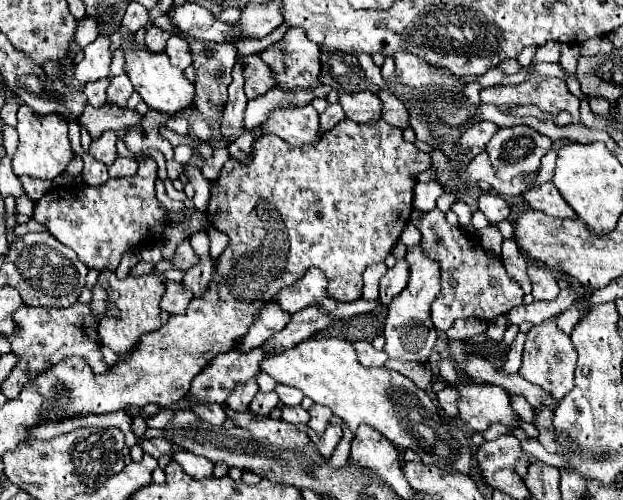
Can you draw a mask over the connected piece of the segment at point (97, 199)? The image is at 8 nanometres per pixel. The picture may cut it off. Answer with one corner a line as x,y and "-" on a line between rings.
145,158
139,162
139,170
135,176
129,178
109,178
101,186
71,186
71,188
53,188
49,190
37,204
35,204
35,220
49,228
49,232
65,246
73,248
75,254
81,258
81,262
87,268
95,270
113,270
119,266
121,256
131,250
133,246
139,246
147,236
149,242
163,240
165,228
171,224
169,210
165,210
157,196
155,196
155,180
157,180
157,162
153,158

